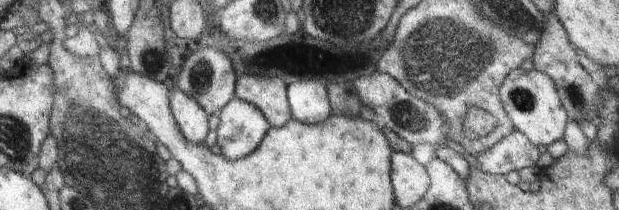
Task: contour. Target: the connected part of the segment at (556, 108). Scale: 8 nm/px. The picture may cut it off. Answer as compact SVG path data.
M521 67L512 70L511 81L503 85L502 105L507 105L506 112L511 121L514 121L515 129L525 134L536 146L547 146L567 137L567 125L571 125L571 116L562 104L555 81L548 74L539 70L526 71Z

